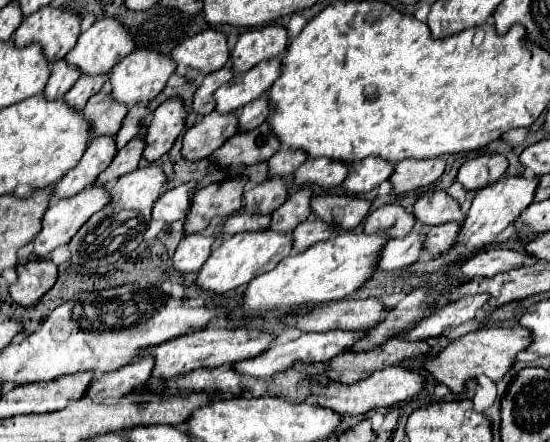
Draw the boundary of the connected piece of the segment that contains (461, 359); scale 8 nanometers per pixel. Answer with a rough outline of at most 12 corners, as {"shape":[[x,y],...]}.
{"shape":[[527,328],[469,332],[425,362],[455,394],[501,380],[533,342]]}

